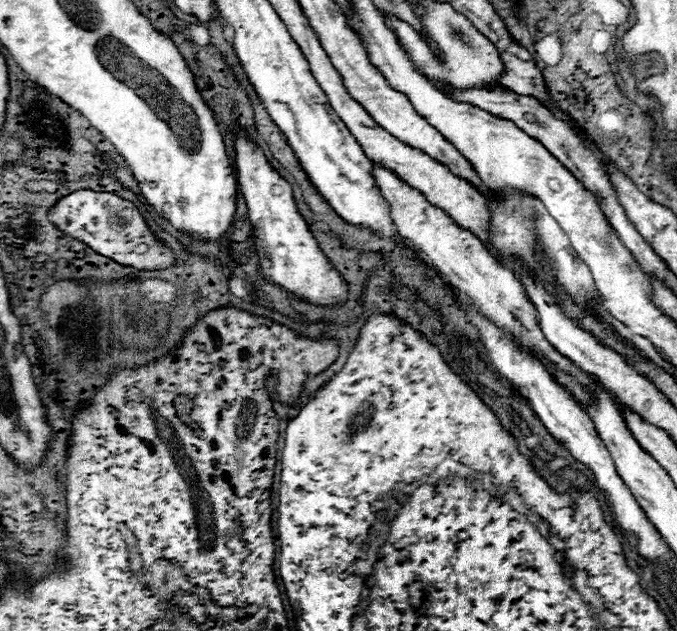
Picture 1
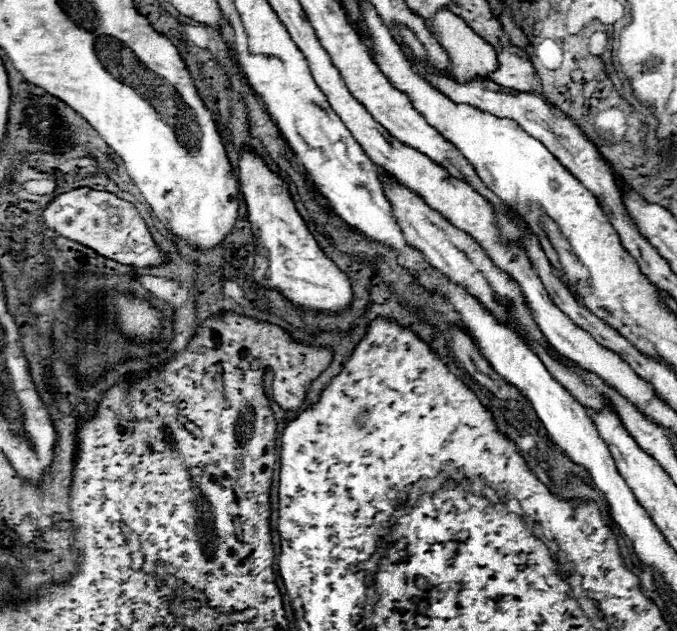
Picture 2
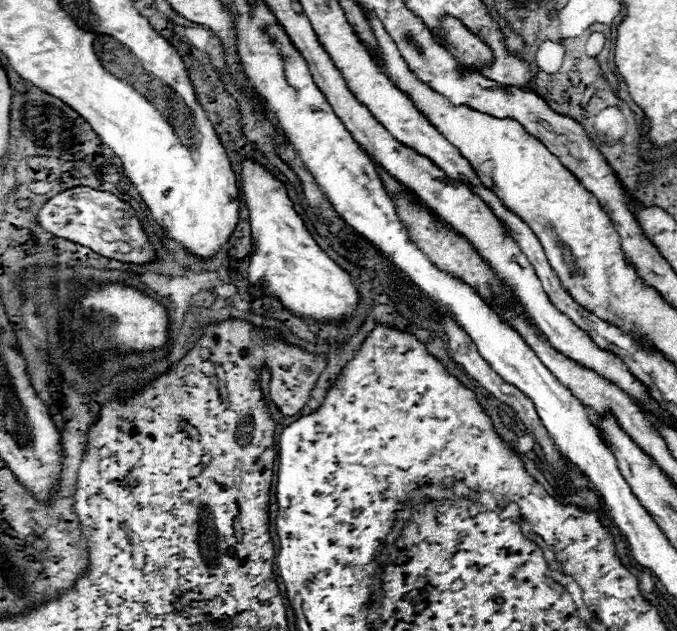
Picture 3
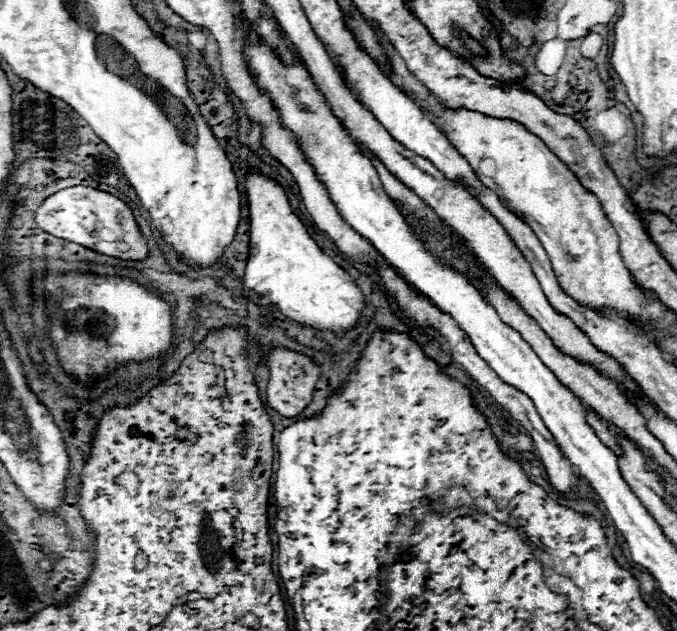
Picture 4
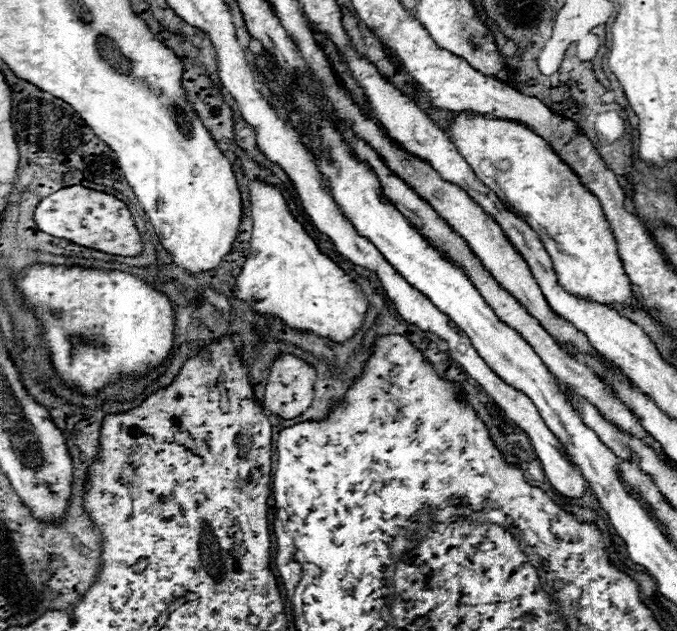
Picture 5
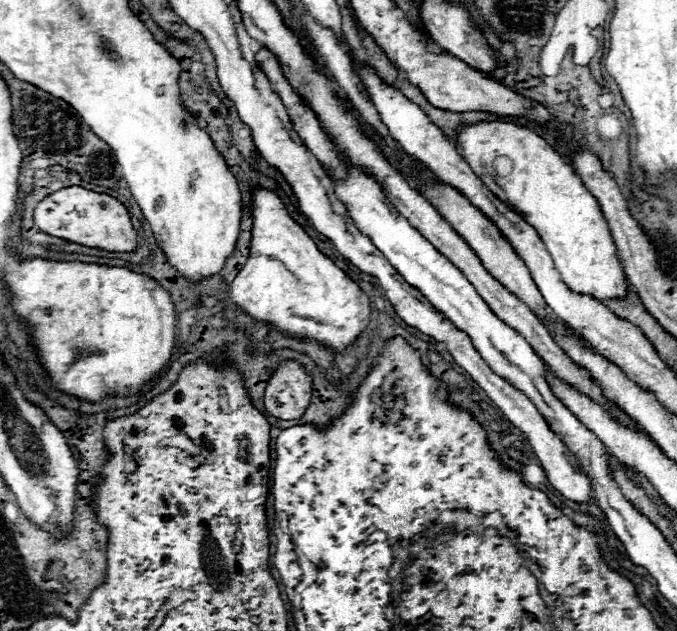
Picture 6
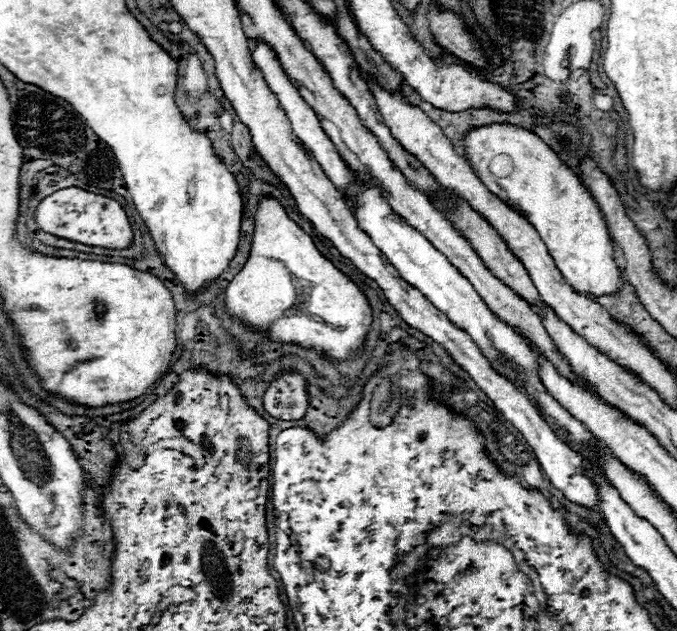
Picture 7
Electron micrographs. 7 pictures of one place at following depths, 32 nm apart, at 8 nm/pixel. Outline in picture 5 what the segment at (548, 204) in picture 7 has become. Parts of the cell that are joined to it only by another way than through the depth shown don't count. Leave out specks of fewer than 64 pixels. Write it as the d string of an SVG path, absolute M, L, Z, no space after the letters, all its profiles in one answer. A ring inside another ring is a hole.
M460 112L450 126L448 136L472 166L474 174L512 212L536 230L552 258L560 284L568 292L600 304L634 304L632 284L624 272L612 228L598 198L584 188L572 168L546 144L544 138L512 120L468 118L466 112ZM498 160L508 160L510 170L500 172Z

